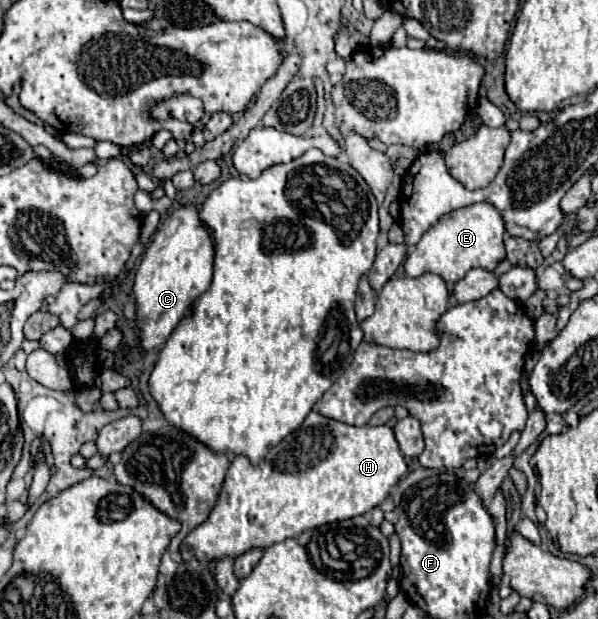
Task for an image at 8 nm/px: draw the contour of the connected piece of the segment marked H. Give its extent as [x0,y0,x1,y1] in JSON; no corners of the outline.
[182,411,408,561]

